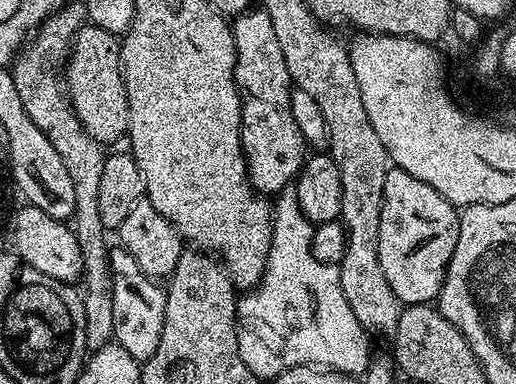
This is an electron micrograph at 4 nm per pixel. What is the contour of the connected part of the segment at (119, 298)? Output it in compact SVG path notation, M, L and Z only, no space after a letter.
M123 248L110 254L112 260L112 287L114 288L114 332L112 337L118 345L126 348L130 356L143 364L158 348L162 336L162 324L166 316L166 290L157 279L148 278L138 268L134 256Z

